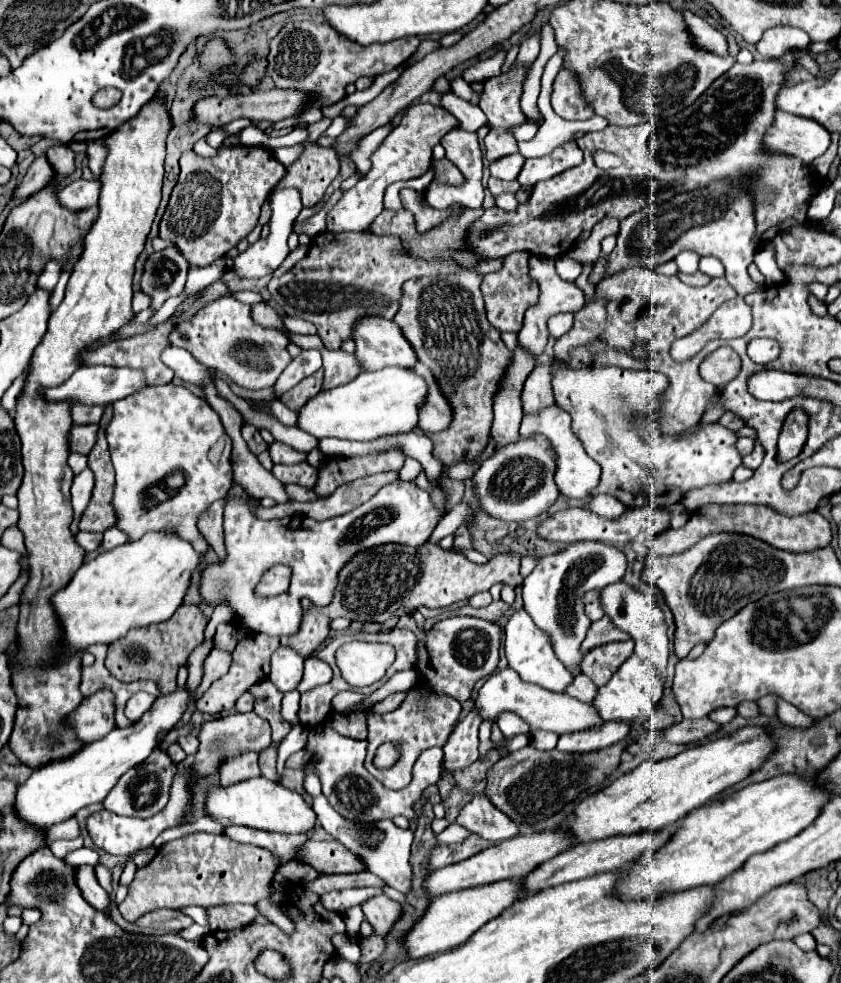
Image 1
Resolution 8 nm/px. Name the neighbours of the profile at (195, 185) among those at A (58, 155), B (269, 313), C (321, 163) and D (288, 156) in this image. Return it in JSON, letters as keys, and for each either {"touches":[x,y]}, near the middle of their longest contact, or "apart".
{"A":"apart","B":"apart","C":{"touches":[281,178]},"D":{"touches":[278,160]}}

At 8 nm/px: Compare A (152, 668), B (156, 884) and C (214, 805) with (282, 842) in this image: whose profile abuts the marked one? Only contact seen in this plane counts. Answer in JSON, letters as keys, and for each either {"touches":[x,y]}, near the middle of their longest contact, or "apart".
{"A":"apart","B":{"touches":[253,845]},"C":{"touches":[267,830]}}

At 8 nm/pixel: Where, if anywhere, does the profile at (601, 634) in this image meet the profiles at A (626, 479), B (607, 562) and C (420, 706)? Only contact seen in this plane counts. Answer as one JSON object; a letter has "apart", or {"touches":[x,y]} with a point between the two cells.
{"A":"apart","B":{"touches":[583,639]},"C":"apart"}

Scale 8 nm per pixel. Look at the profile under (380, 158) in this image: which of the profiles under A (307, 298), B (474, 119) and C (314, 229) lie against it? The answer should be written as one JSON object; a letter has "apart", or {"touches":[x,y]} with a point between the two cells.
{"A":{"touches":[347,230]},"B":{"touches":[452,114]},"C":{"touches":[331,210]}}

